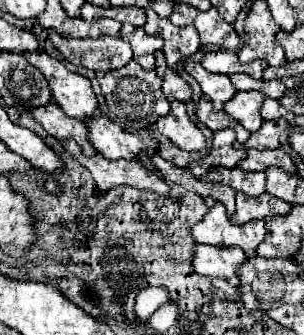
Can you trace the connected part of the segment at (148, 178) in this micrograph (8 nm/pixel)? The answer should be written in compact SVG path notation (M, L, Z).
M73 140L63 142L63 146L69 154L73 154L73 158L77 158L81 162L81 166L85 166L91 172L91 176L101 192L105 192L113 186L119 186L119 184L135 186L135 188L149 190L149 192L155 192L161 196L165 196L169 192L169 184L139 162L125 162L125 160L109 162L101 154L83 156L83 152L75 146Z

